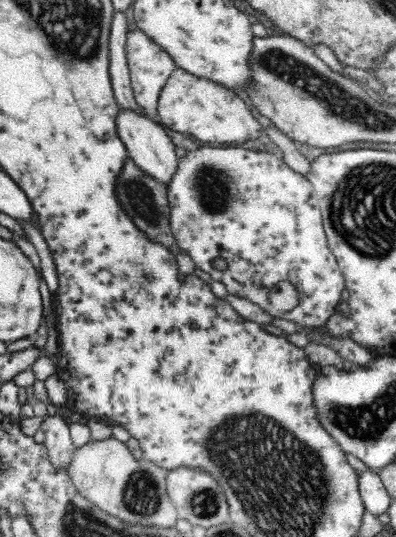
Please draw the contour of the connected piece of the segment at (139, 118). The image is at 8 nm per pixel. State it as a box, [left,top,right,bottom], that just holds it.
[115,106,178,185]

